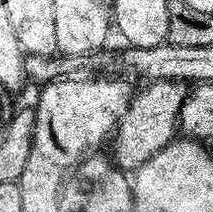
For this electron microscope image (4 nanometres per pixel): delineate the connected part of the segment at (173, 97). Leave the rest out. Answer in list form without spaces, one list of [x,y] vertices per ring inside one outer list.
[[[155,79],[147,82],[146,87],[142,92],[135,94],[131,98],[130,106],[126,108],[122,118],[119,120],[116,134],[113,136],[114,139],[114,152],[112,152],[112,158],[121,170],[130,173],[133,172],[134,168],[139,167],[143,160],[147,159],[153,151],[158,151],[163,148],[164,145],[170,143],[171,139],[175,138],[176,128],[180,123],[180,112],[184,101],[188,94],[188,87],[185,82],[179,81],[178,79]]]

